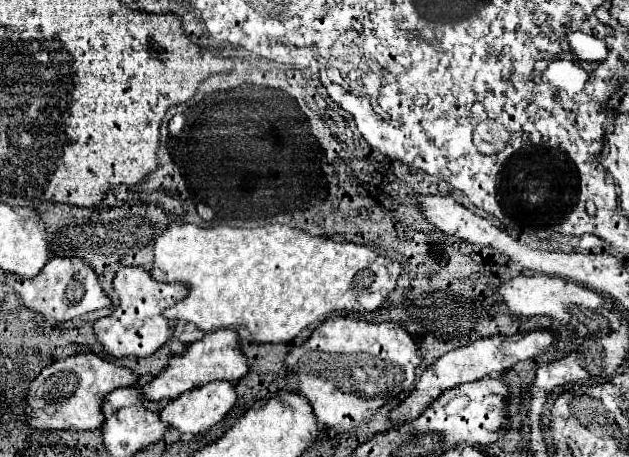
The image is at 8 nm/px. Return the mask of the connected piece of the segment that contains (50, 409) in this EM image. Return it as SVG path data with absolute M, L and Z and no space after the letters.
M79 353L67 359L59 359L45 367L35 381L29 385L27 393L27 415L33 429L75 429L93 431L103 425L103 399L117 387L135 385L137 375L109 359L95 353Z

